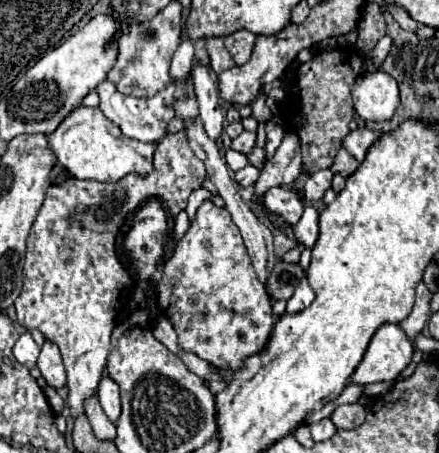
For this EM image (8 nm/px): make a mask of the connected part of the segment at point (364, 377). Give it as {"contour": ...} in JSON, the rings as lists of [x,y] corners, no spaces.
{"contour":[[[383,324],[371,338],[367,352],[355,368],[351,382],[371,384],[395,380],[411,362],[413,344],[397,324]]]}

